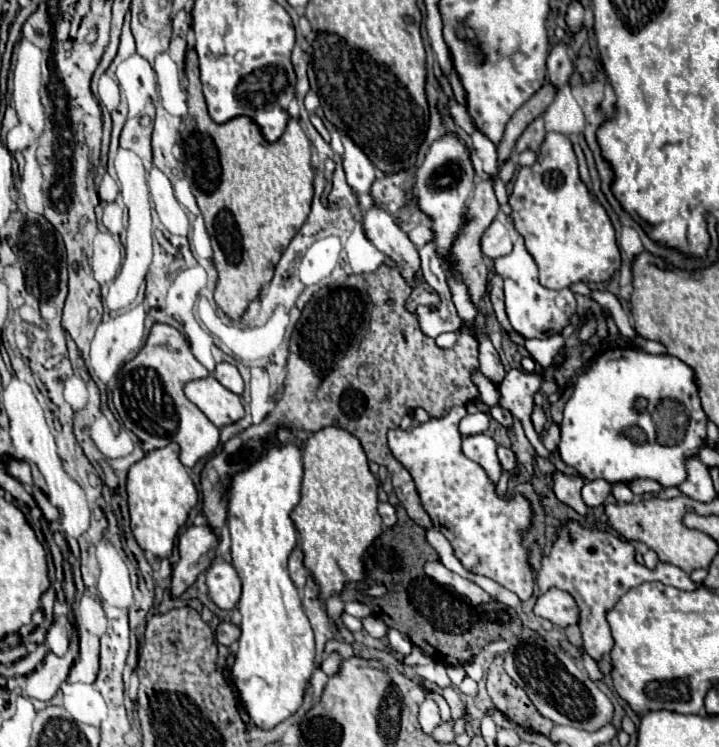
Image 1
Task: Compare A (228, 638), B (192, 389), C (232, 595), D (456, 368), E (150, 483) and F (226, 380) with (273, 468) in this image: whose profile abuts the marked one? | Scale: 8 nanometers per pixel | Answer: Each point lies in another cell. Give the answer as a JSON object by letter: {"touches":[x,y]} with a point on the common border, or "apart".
{"A":{"touches":[238,636]},"B":"apart","C":{"touches":[240,583]},"D":{"touches":[256,461]},"E":"apart","F":"apart"}

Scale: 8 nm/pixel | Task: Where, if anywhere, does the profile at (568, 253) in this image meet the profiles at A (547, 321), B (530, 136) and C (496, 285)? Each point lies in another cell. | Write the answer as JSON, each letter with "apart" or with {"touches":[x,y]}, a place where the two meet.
{"A":{"touches":[528,250]},"B":{"touches":[542,141]},"C":"apart"}

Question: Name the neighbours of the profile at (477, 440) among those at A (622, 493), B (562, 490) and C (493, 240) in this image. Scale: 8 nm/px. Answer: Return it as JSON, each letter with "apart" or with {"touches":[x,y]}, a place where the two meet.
{"A":"apart","B":"apart","C":"apart"}

